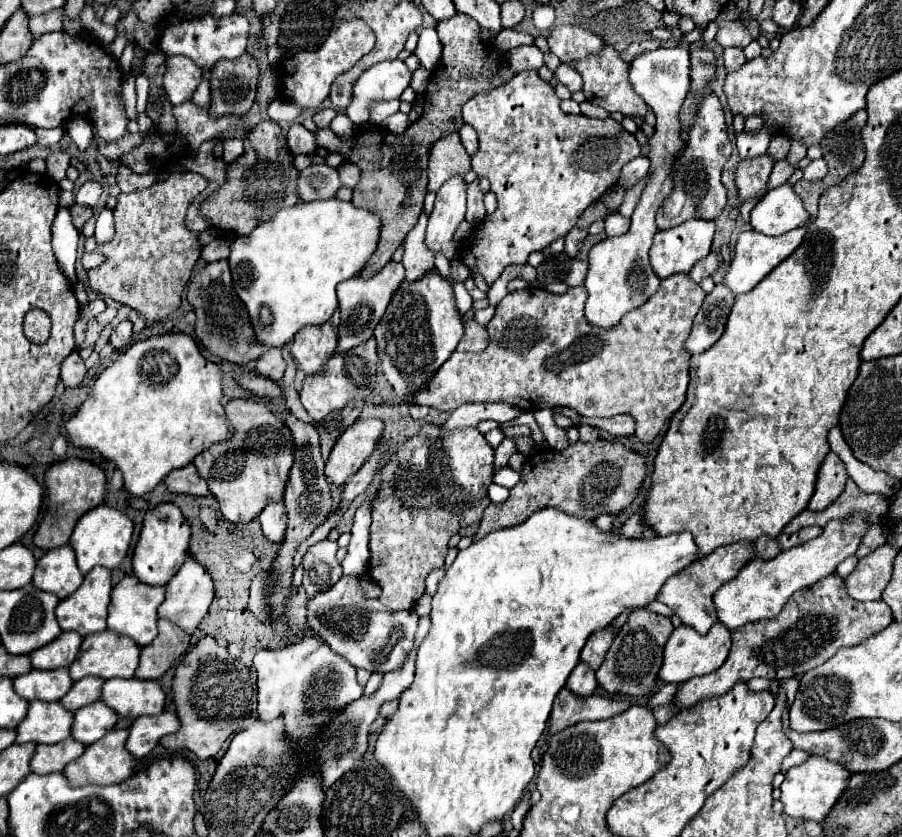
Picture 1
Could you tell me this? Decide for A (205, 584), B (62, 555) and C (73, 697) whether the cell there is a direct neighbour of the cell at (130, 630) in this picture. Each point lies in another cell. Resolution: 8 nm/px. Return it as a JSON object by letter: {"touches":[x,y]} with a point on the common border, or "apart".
{"A":{"touches":[161,602]},"B":"apart","C":"apart"}

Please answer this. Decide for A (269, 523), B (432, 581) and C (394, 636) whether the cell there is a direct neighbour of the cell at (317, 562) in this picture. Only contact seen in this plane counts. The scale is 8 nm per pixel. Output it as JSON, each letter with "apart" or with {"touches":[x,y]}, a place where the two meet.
{"A":"apart","B":"apart","C":{"touches":[327,590]}}

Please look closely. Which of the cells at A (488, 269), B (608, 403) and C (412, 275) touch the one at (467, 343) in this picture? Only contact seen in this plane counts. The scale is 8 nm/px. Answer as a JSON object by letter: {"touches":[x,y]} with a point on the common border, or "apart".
{"A":"apart","B":{"touches":[480,351]},"C":"apart"}

